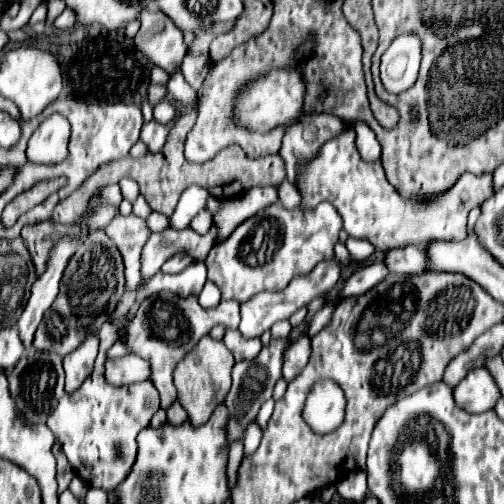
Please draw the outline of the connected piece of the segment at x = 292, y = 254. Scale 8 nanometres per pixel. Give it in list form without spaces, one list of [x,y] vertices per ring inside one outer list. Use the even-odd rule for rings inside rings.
[[[323,202],[313,210],[301,210],[301,208],[285,210],[283,206],[273,204],[241,222],[227,238],[219,240],[209,250],[205,258],[207,280],[217,284],[225,300],[237,300],[237,302],[247,302],[251,300],[251,296],[263,290],[283,290],[295,276],[309,274],[317,262],[333,256],[333,246],[339,238],[339,230],[341,230],[341,216],[339,212],[335,212],[335,208],[331,208],[329,202]]]

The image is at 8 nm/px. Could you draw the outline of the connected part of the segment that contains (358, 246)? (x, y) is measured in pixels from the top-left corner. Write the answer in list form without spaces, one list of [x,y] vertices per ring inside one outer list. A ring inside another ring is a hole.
[[[347,238],[345,246],[353,254],[353,260],[359,260],[359,262],[367,260],[373,254],[373,250],[375,250],[367,240],[353,240],[353,238]]]

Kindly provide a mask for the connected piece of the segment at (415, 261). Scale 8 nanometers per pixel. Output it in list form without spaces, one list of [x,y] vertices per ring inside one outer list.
[[[405,246],[405,248],[387,250],[385,258],[383,258],[383,264],[387,266],[387,270],[391,274],[409,276],[409,274],[425,270],[427,256],[425,256],[423,248],[419,248],[419,246]]]

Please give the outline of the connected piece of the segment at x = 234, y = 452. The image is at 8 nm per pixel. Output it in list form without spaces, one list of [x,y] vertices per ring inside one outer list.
[[[239,440],[239,444],[233,444],[229,450],[229,486],[231,488],[235,484],[235,474],[237,474],[235,468],[239,468],[241,456],[243,456],[243,440]]]

